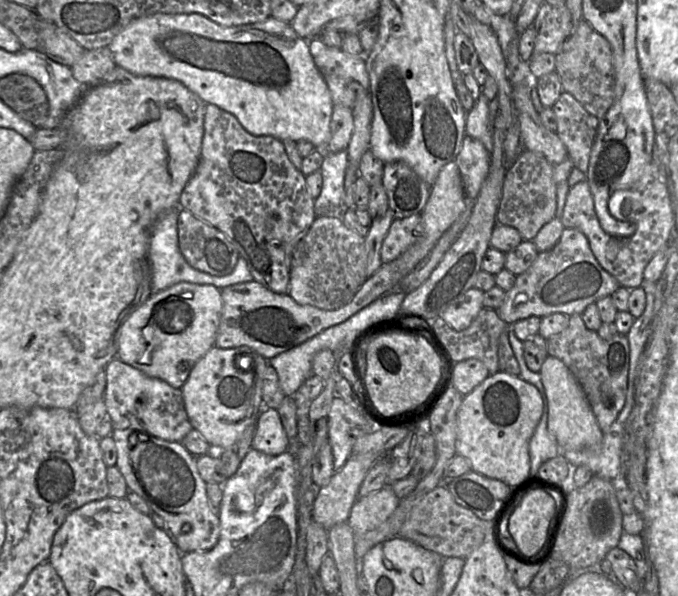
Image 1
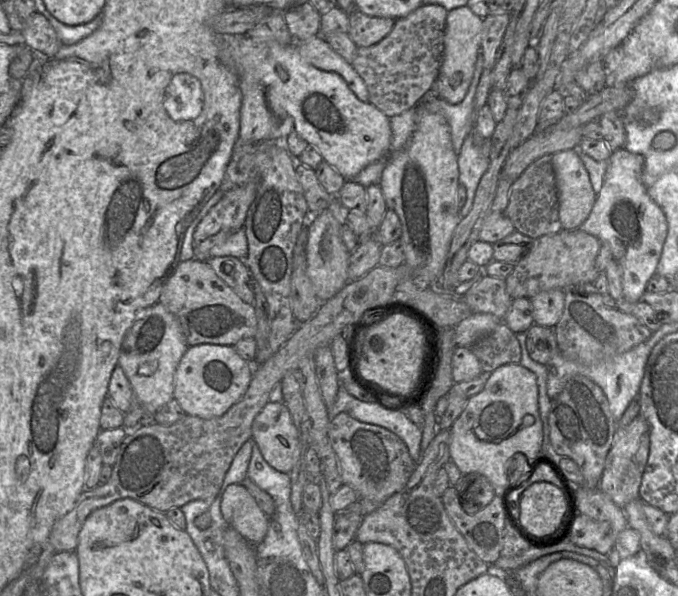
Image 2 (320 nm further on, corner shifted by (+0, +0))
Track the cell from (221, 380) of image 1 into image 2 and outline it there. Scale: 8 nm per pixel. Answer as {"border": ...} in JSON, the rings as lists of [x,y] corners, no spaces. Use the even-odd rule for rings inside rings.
{"border":[[[189,346],[175,372],[174,399],[187,415],[203,419],[220,417],[246,392],[254,372],[252,364],[237,354],[233,346]]]}

